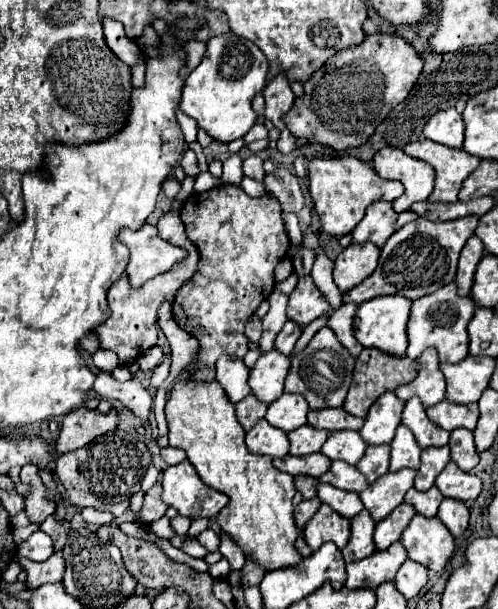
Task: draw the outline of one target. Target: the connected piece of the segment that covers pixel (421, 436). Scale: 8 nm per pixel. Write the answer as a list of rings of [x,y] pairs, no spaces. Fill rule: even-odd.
[[[412,398],[406,402],[404,412],[402,412],[402,424],[406,428],[410,428],[410,432],[414,434],[420,448],[448,444],[450,432],[436,428],[436,424],[428,420],[426,410],[418,398]]]

